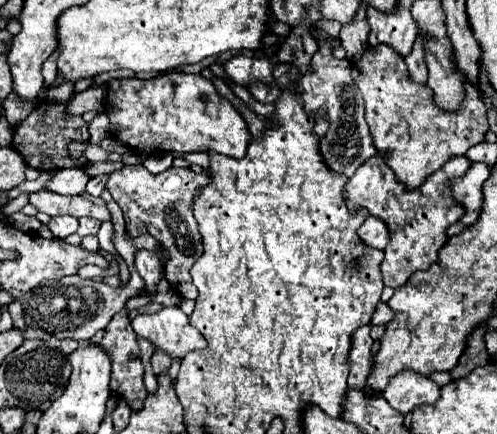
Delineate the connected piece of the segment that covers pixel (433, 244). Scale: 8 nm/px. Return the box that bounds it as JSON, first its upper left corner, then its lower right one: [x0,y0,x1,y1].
[344,152,470,288]

